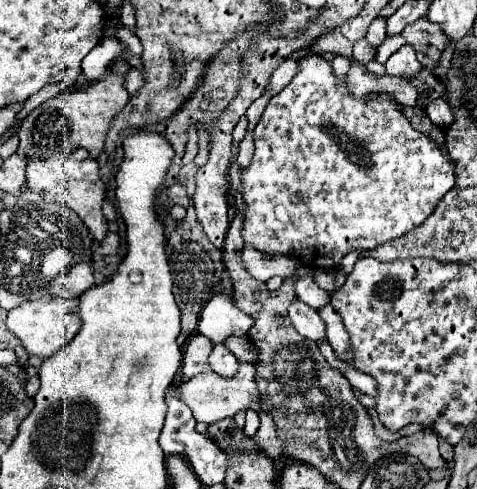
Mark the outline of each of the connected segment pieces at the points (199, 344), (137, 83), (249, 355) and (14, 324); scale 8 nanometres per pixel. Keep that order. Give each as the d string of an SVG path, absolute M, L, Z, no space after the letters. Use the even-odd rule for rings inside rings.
M200 332L188 338L182 350L182 366L180 366L180 372L184 374L184 378L192 378L210 368L208 366L210 350L212 350L212 342L208 342L208 338L204 338Z
M130 68L128 72L126 72L126 80L124 80L124 88L130 92L130 94L134 94L140 86L142 86L142 74L140 74L140 70L136 70L136 68Z
M226 338L222 342L226 348L230 348L238 358L246 360L246 362L252 362L256 364L258 362L258 352L254 350L254 344L248 340L248 338Z
M44 298L44 300L24 302L24 304L8 310L6 326L20 340L20 344L28 350L28 354L38 356L42 360L48 360L52 354L60 352L80 328L78 298L74 298L74 300Z

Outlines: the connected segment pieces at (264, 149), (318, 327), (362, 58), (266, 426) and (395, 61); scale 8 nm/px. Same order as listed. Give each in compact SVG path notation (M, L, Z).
M306 54L298 60L298 74L292 78L292 82L278 94L272 96L258 126L254 128L254 156L248 168L242 170L242 198L244 198L244 242L252 244L260 252L270 254L294 254L300 258L304 266L310 268L338 268L342 258L356 250L356 248L376 248L384 242L390 242L412 228L420 226L436 208L436 204L442 200L442 196L454 186L454 164L450 162L448 154L440 152L434 140L424 136L422 132L416 132L406 116L398 110L398 102L390 94L378 94L376 100L364 98L352 98L346 90L344 80L336 80L332 74L332 66L318 54Z
M298 298L290 304L290 308L288 308L288 318L290 318L292 326L294 326L302 336L306 336L306 338L310 338L310 340L314 340L314 342L318 342L320 338L326 336L326 332L324 332L326 328L324 328L324 322L320 320L318 312L312 310L308 304L300 302Z
M364 38L360 42L354 42L354 48L352 48L352 58L354 60L366 64L366 62L374 60L374 56L376 56L376 50Z
M262 416L262 424L260 430L254 436L254 444L266 452L272 460L282 458L282 442L276 440L276 430L274 430L274 422L270 416Z
M404 44L398 52L394 52L386 62L386 74L398 76L398 78L414 78L422 70L422 64L416 58L416 52L412 46Z

